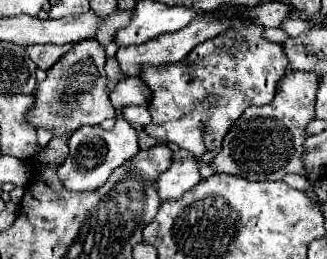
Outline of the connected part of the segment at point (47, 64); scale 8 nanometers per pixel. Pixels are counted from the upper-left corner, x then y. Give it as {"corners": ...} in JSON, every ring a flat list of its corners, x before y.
{"corners":[[42,43,42,45,28,45,30,59,38,65,38,69,48,71,64,53,72,49,72,45,54,45,54,43]]}

